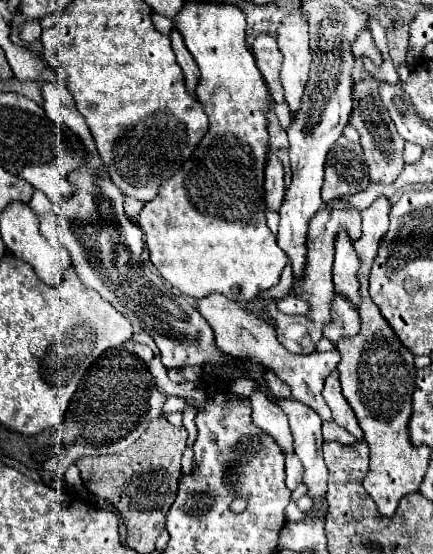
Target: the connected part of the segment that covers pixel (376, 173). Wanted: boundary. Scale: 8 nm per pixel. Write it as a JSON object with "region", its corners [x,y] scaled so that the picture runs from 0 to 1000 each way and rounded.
{"region":[[[848,141],[838,148],[824,148],[824,166],[815,166],[815,177],[824,181],[824,195],[815,199],[811,224],[834,245],[834,264],[838,264],[838,274],[843,274],[843,289],[852,296],[857,329],[866,329],[866,332],[903,332],[903,329],[912,329],[921,321],[921,314],[935,303],[935,289],[931,289],[935,253],[917,238],[894,195],[885,191],[885,184],[880,184],[880,177],[871,170],[875,152],[880,148],[866,144],[866,141]]]}

